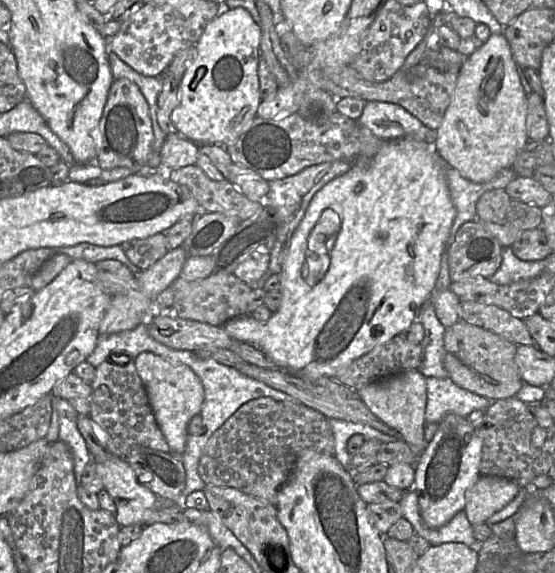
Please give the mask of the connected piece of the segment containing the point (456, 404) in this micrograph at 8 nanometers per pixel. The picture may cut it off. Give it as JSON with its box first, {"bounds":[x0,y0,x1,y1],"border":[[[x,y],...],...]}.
{"bounds":[425,377,491,424],"border":[[[426,377],[427,404],[425,422],[438,424],[446,415],[467,417],[474,410],[484,410],[491,400],[456,385],[449,377]]]}

